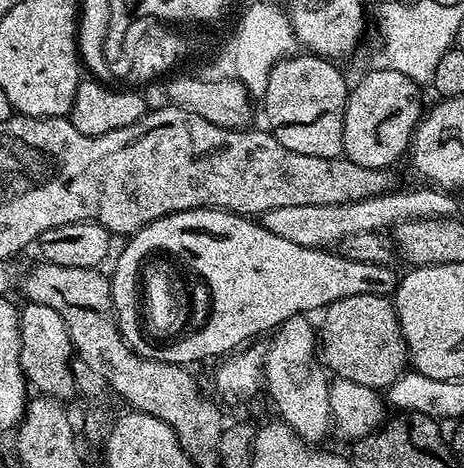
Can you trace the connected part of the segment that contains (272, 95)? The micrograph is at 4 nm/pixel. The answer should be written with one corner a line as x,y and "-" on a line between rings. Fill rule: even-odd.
293,53
286,59
279,59
270,73
270,81
262,97
270,134
294,153
306,153
310,157
341,158
344,155
344,114
350,90
349,80
344,80
335,62
311,53
300,54

